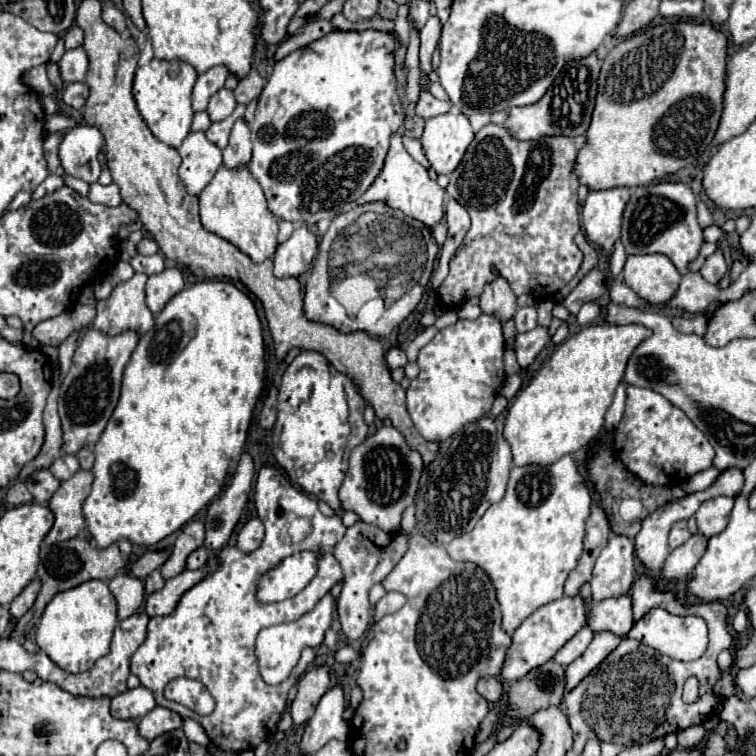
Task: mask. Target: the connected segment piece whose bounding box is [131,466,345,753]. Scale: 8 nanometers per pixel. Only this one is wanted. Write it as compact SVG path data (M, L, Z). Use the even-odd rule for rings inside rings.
M262 466L257 472L253 502L259 519L265 525L265 539L259 549L243 553L237 547L221 549L221 569L207 575L201 583L189 589L177 609L165 617L151 617L145 643L131 659L131 673L139 677L141 685L153 691L157 705L177 711L185 719L195 719L203 725L209 739L225 751L243 751L267 739L281 719L287 705L287 691L305 673L315 653L301 655L299 665L283 685L267 685L257 669L253 653L255 637L263 627L295 621L307 613L337 581L343 579L341 565L333 557L333 548L345 535L345 525L339 515L325 517L317 509L317 501L307 493L295 489L285 474L271 466ZM296 551L319 551L317 575L299 591L293 601L261 605L255 601L255 583L259 575L275 567L281 559ZM187 677L201 681L215 699L215 713L197 715L181 703L163 697L163 689L171 679Z

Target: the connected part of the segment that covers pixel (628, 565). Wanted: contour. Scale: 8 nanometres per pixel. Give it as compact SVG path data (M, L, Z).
M613 535L595 561L591 577L593 601L625 595L635 579L635 545L625 535Z

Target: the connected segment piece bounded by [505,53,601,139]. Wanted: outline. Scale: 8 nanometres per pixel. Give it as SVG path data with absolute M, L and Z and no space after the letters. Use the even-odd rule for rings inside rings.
M597 53L569 61L555 79L555 83L537 103L509 109L509 119L505 121L505 127L517 139L539 139L539 135L569 135L569 137L583 135L589 129L591 115L595 109L599 73L601 73L601 61Z

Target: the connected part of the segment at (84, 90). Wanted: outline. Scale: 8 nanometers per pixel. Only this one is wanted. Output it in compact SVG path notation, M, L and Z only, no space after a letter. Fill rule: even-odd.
M77 81L77 83L65 85L63 95L61 95L61 101L63 101L65 105L73 107L73 109L81 109L81 107L85 105L87 97L89 97L89 87L87 87L87 83Z

